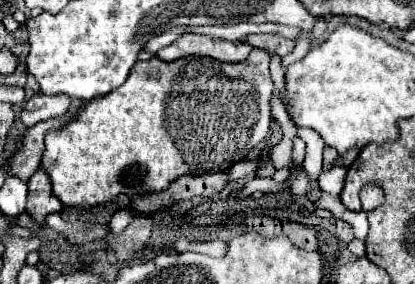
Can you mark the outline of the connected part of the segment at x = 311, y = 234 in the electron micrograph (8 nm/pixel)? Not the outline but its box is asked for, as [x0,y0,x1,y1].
[288,224,318,252]

